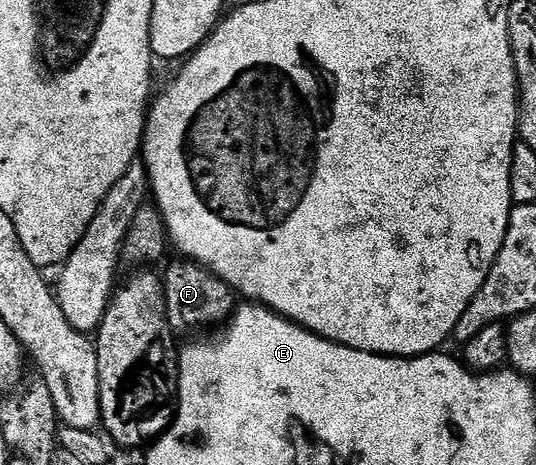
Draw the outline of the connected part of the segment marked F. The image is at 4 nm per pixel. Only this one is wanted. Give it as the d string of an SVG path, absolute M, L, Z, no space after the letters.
M175 259L162 274L163 294L167 322L172 333L182 335L190 329L207 329L210 325L222 326L237 308L237 294L210 269L187 259Z

